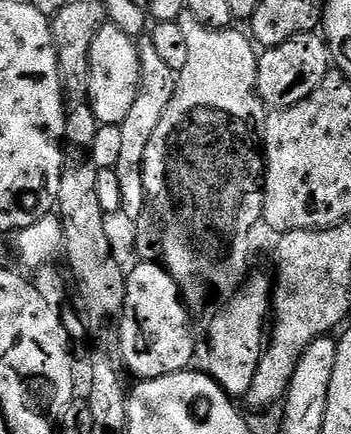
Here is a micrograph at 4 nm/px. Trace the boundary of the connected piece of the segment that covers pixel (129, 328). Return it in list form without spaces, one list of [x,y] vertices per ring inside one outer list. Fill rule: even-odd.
[[[139,261],[136,264],[125,275],[123,314],[117,324],[123,366],[139,381],[186,372],[195,355],[195,339],[191,336],[189,311],[179,294],[177,281],[173,281],[162,262]]]

